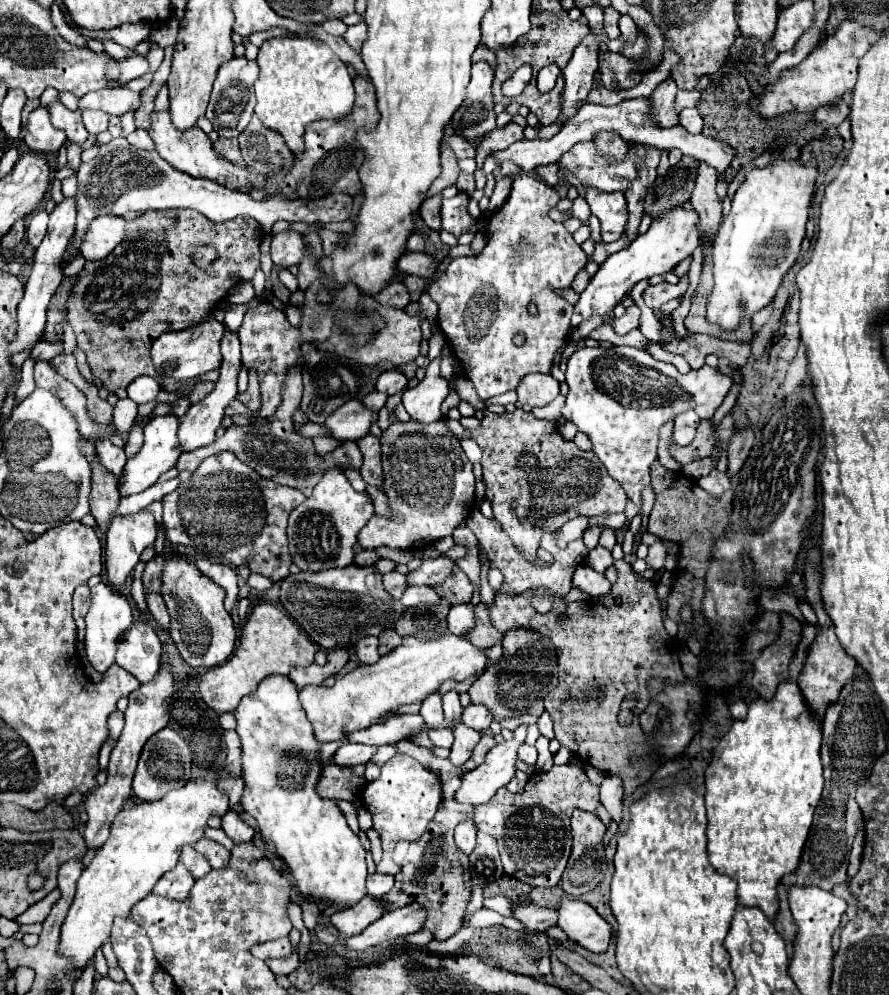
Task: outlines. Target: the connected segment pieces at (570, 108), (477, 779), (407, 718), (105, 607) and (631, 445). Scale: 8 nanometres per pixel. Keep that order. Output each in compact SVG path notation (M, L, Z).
M589 34L575 48L573 58L563 70L565 88L561 92L561 112L559 112L559 120L563 124L571 120L585 104L585 98L593 88L593 76L597 68L599 68L599 60L595 52L595 36Z
M521 724L517 730L513 730L511 740L503 740L497 746L493 746L487 754L485 764L481 764L475 770L469 770L463 776L463 784L457 790L455 798L473 806L485 804L501 786L509 784L509 780L515 776L515 764L519 762L517 750L525 742L525 734L527 724Z
M406 714L391 716L387 720L375 722L367 730L353 732L353 742L367 744L367 746L383 746L383 744L395 744L405 739L410 734L420 734L421 725L424 723L420 714Z
M105 582L91 588L91 598L93 598L93 604L85 616L85 624L87 624L85 650L87 650L87 658L89 658L91 666L97 672L107 672L107 668L111 664L115 664L119 640L125 636L127 628L133 624L133 610L131 610L129 602L121 594L111 592L111 588L107 588Z
M599 346L599 348L583 348L583 350L577 350L577 352L569 358L569 362L567 362L567 384L569 384L569 394L567 394L567 402L565 402L565 408L563 408L563 416L565 416L569 422L573 422L581 432L585 432L585 434L589 436L589 440L593 442L593 452L595 452L595 454L599 456L599 460L605 464L609 476L615 478L615 480L625 488L627 496L629 496L631 502L639 508L639 514L643 516L643 512L641 512L641 492L643 492L647 486L651 486L651 466L653 466L653 462L657 460L657 444L659 444L661 426L667 424L667 422L673 422L673 420L675 420L681 412L685 412L685 410L695 410L695 412L699 414L699 418L711 420L711 418L713 418L713 412L721 406L723 398L727 396L727 392L729 392L733 380L731 380L729 376L723 376L717 368L711 368L711 366L707 366L707 364L701 366L699 370L691 370L689 374L681 374L673 364L659 362L659 360L655 360L653 356L649 356L645 350L631 348L631 346L609 346L609 348Z

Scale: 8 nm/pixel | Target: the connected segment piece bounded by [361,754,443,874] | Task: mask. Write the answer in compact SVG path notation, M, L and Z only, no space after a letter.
M405 754L393 756L387 764L381 766L381 776L363 786L361 802L373 816L373 830L379 832L383 846L383 858L377 864L379 874L397 874L401 870L401 866L393 862L395 844L401 840L419 840L427 824L433 820L441 800L439 776L435 776L431 770L425 770L417 760Z

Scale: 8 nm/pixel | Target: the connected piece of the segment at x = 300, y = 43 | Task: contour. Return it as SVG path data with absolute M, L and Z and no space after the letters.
M307 36L269 38L259 48L257 64L259 78L253 84L257 96L255 114L267 128L281 132L293 152L303 150L303 130L307 124L319 118L341 120L351 114L355 104L353 80L347 66L325 42Z

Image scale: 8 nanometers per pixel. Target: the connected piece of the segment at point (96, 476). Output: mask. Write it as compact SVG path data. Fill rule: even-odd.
M83 438L83 454L89 456L91 468L93 468L93 484L91 484L91 514L97 520L97 528L107 532L111 526L111 520L119 506L119 490L117 490L117 478L111 476L107 470L99 468L99 460L95 456L95 448L89 440Z

